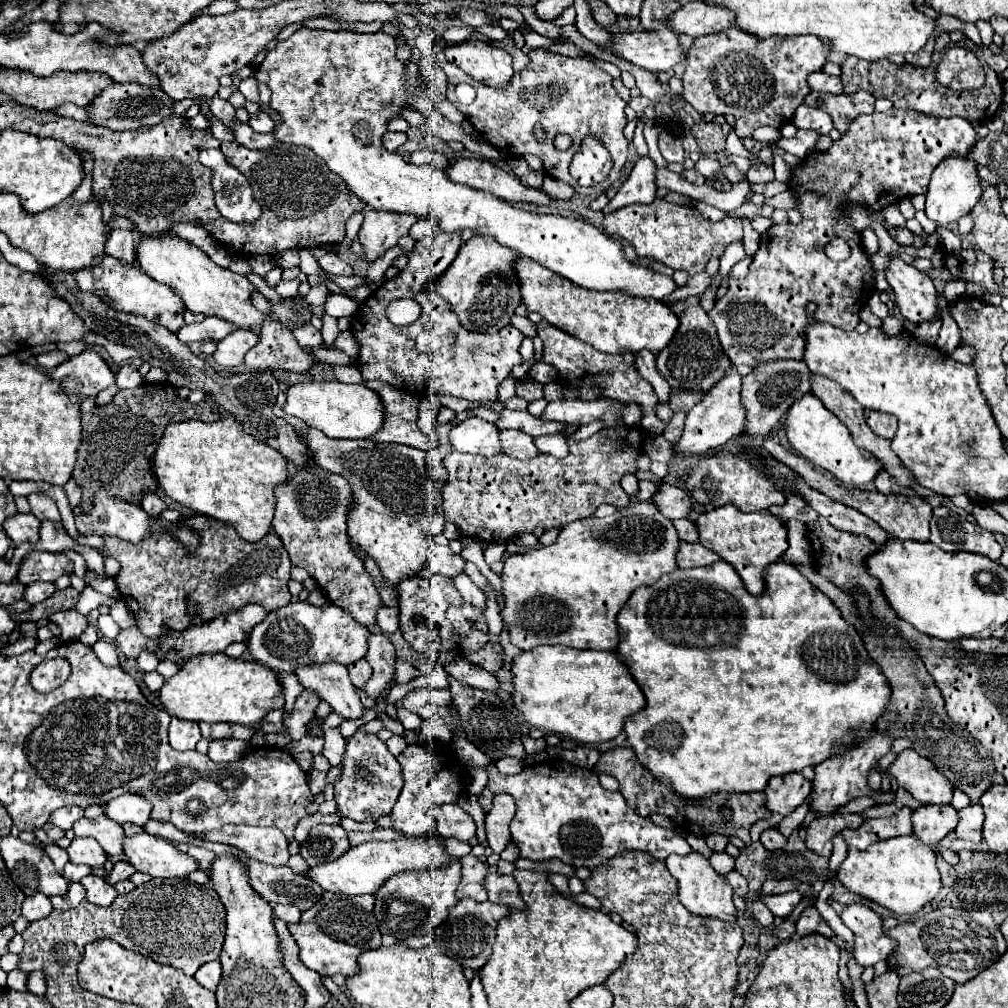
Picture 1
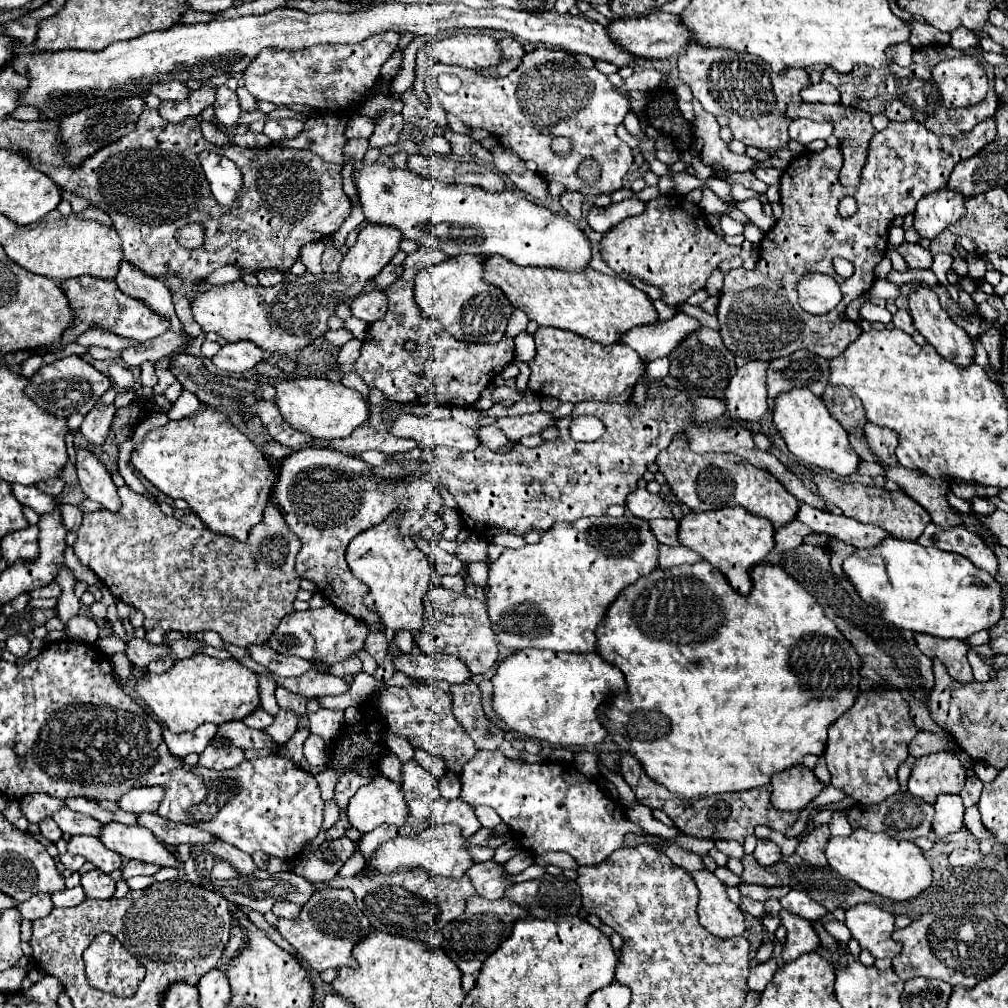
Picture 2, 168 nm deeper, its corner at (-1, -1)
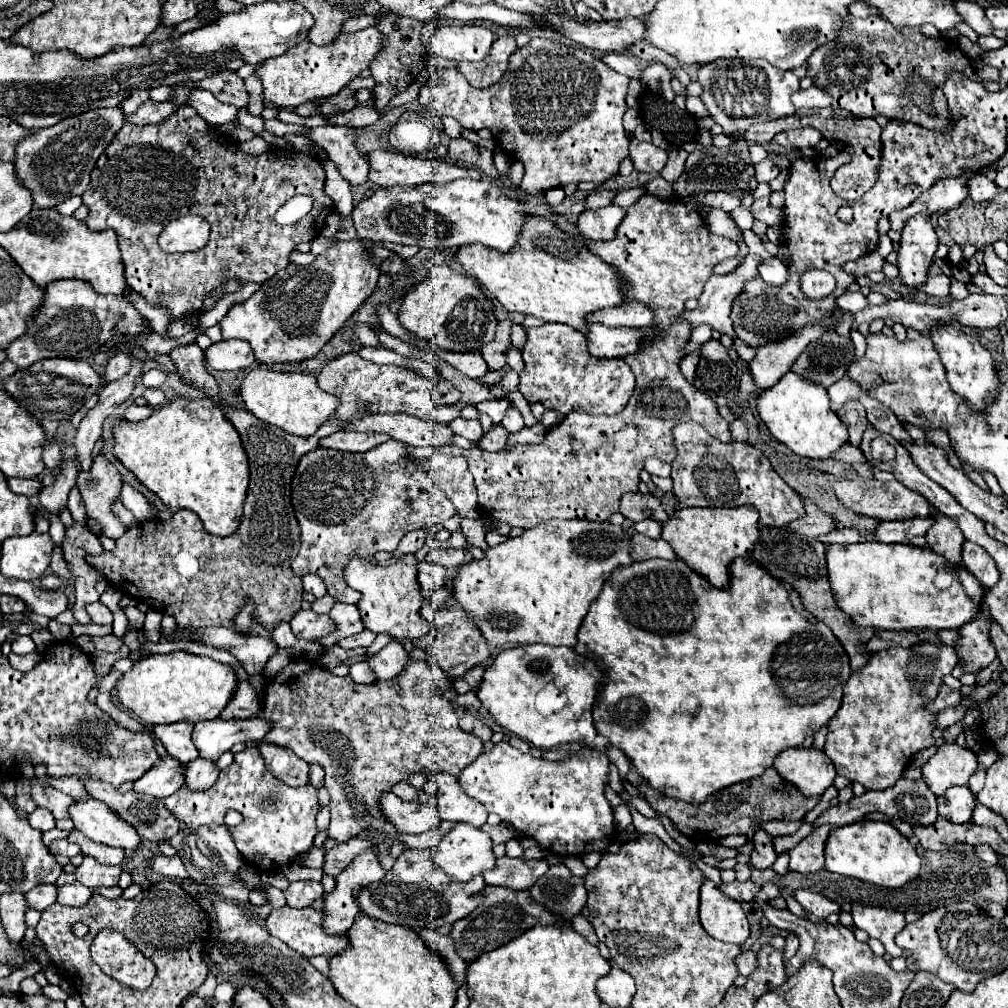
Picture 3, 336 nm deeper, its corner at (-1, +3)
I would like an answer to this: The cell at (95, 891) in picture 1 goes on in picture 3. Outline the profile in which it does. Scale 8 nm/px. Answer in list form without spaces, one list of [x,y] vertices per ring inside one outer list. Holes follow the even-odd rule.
[[[83,857],[83,863],[75,869],[77,881],[87,885],[89,889],[99,889],[99,887],[115,887],[119,883],[119,875],[123,873],[121,865],[101,865],[93,857]]]

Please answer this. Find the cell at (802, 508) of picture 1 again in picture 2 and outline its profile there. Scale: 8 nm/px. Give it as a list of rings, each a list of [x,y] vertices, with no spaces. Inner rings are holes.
[[[805,503],[799,505],[799,513],[795,515],[797,521],[805,523],[807,527],[811,527],[817,533],[825,533],[825,535],[833,535],[841,541],[845,541],[847,545],[853,545],[857,549],[861,547],[871,547],[877,545],[879,541],[883,541],[889,533],[881,527],[875,525],[863,525],[855,519],[849,519],[845,515],[833,515],[833,513],[825,513],[819,509],[813,509]]]

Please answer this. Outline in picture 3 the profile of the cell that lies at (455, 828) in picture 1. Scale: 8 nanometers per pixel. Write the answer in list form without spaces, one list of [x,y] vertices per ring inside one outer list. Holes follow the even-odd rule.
[[[435,773],[439,787],[439,813],[443,821],[463,821],[473,827],[481,827],[487,821],[487,811],[479,801],[463,793],[457,777],[449,773]]]

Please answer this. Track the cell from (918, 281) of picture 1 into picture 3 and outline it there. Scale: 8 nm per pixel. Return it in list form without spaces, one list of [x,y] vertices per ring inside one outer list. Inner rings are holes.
[[[943,325],[939,329],[935,327],[935,331],[931,333],[931,339],[939,351],[941,363],[947,369],[947,381],[951,389],[967,401],[967,407],[971,409],[971,413],[985,411],[987,405],[999,397],[999,387],[1001,387],[991,353],[975,337],[963,333],[961,329],[953,329],[951,325]]]

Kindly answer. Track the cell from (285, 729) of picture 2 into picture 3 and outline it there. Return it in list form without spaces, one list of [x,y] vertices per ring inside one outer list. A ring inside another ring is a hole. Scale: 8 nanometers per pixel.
[[[211,719],[195,723],[193,743],[199,749],[199,757],[217,761],[225,751],[229,751],[237,743],[255,743],[269,729],[271,721],[265,719],[245,719],[245,721],[225,721]]]

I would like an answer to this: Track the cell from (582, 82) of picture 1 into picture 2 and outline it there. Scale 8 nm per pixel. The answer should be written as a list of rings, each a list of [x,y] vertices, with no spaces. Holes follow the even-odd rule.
[[[535,49],[525,53],[523,63],[513,73],[499,79],[483,77],[461,67],[433,63],[424,84],[425,92],[433,95],[445,111],[457,115],[469,127],[487,129],[523,161],[535,161],[537,173],[545,181],[559,181],[567,191],[577,191],[581,195],[613,193],[621,189],[623,175],[633,163],[629,145],[615,133],[631,109],[627,99],[613,91],[607,75],[595,67],[581,67],[563,49]],[[559,135],[569,137],[573,143],[573,151],[567,157],[557,157],[551,151],[551,141]],[[585,157],[595,157],[601,163],[601,183],[585,185],[577,177],[577,167]]]

